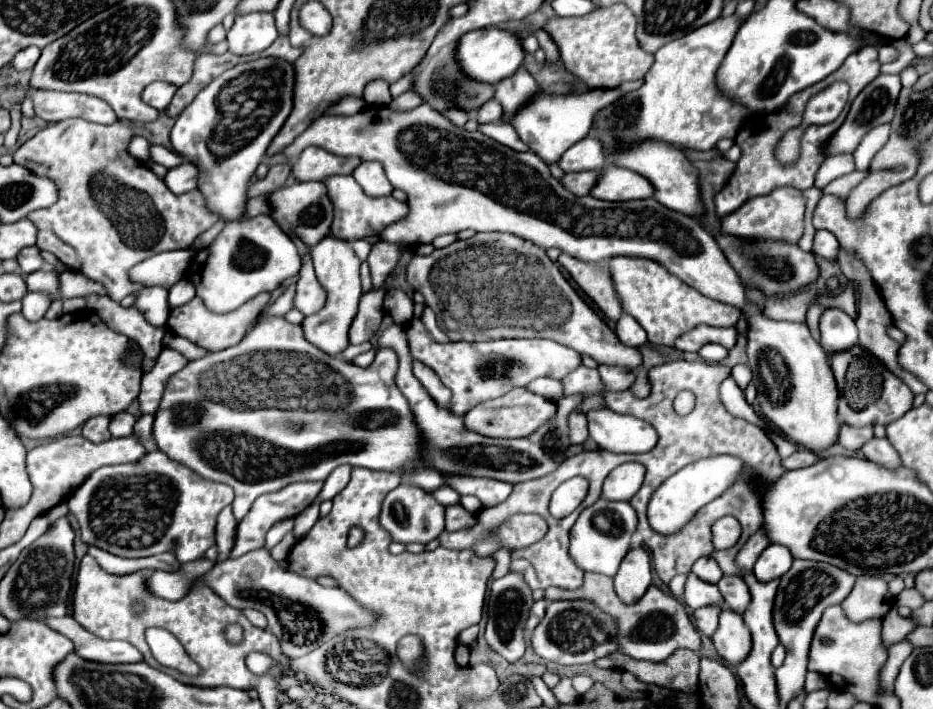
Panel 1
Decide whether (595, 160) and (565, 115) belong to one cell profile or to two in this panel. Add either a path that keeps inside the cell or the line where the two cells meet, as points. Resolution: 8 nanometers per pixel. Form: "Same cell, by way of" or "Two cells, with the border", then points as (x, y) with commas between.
Two cells, with the border (558, 163), (563, 153), (569, 147), (572, 147), (590, 134)

